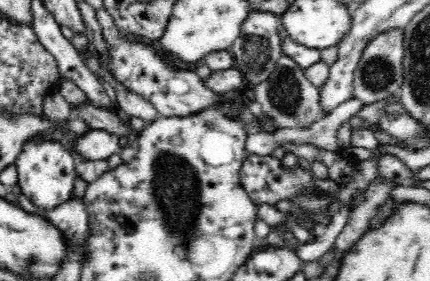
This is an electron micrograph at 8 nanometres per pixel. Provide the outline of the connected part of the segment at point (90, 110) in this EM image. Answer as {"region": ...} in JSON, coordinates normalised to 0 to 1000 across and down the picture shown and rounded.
{"region":[[[205,352],[202,363],[170,384],[170,409],[184,416],[198,448],[212,463],[249,463],[279,488],[295,488],[307,470],[305,448],[286,441],[279,420],[260,395],[247,391]]]}

